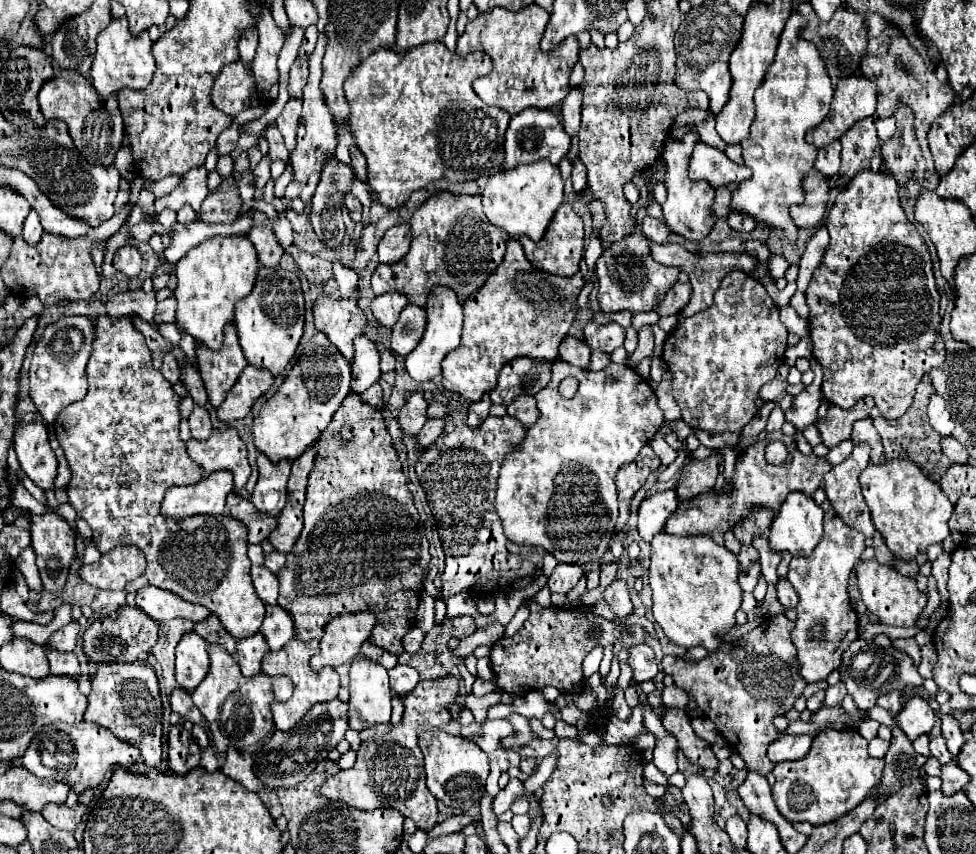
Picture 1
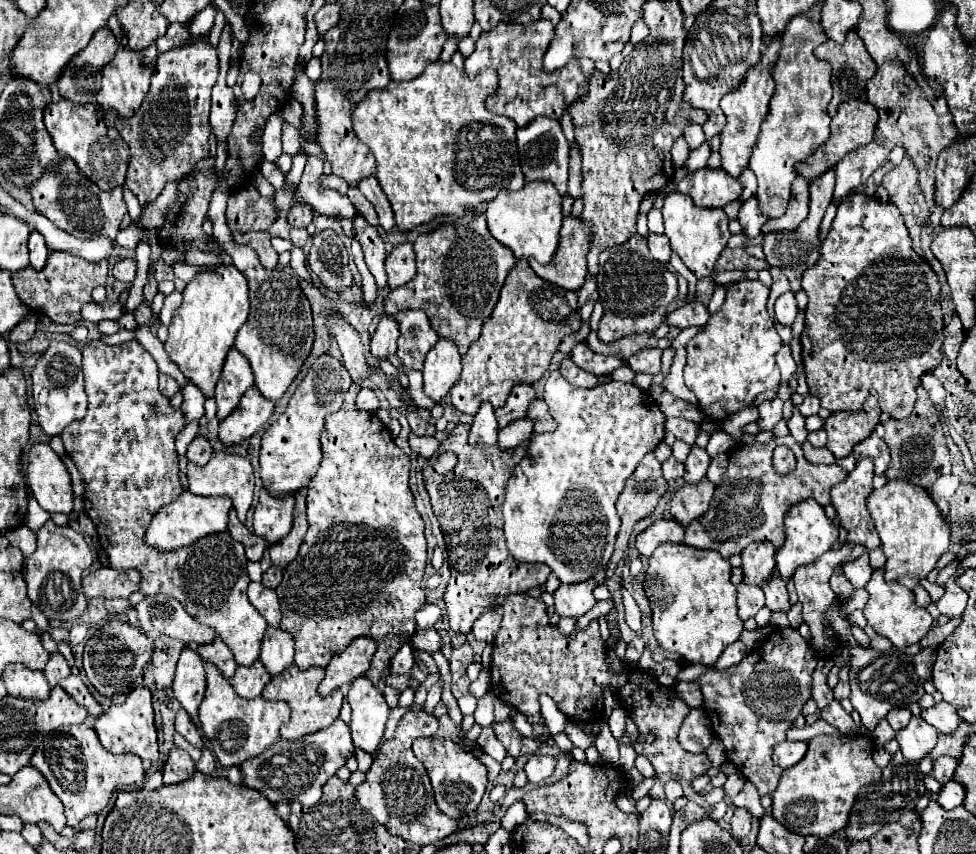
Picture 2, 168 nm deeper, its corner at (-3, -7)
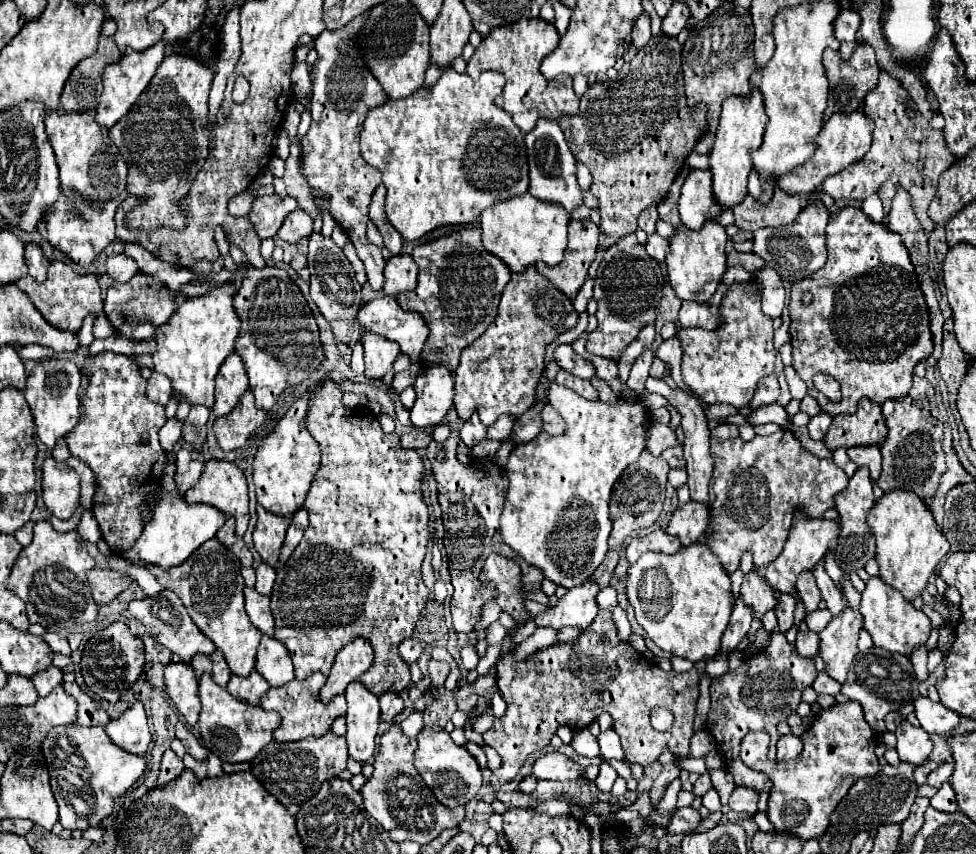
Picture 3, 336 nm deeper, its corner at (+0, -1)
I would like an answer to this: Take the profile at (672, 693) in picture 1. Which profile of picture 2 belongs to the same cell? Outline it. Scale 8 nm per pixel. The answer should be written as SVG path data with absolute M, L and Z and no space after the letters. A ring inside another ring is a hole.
M690 710L678 732L678 742L692 754L704 754L712 742L712 724L704 710Z

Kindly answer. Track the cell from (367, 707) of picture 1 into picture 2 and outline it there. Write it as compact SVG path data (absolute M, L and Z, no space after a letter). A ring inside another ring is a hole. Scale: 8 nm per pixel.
M360 676L350 684L348 704L352 708L350 732L354 746L374 754L382 742L384 724L390 714L382 692L366 676Z

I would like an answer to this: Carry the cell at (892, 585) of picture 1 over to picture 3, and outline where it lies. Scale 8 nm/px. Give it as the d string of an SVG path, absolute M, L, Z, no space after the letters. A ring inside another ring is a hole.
M879 576L869 578L867 588L863 590L861 596L863 600L861 600L859 612L865 618L865 630L871 634L875 646L909 656L909 652L915 646L927 642L931 632L931 620L921 610L917 610L911 602L905 602L905 598L901 598L897 590L893 590L891 586L885 586L885 582L881 582Z

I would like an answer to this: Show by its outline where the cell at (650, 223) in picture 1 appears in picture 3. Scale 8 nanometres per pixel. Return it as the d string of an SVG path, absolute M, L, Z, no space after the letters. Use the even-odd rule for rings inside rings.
M651 234L647 244L645 244L645 248L647 248L647 254L651 258L655 258L657 262L665 262L665 254L669 250L669 242L665 238L661 238L659 234Z

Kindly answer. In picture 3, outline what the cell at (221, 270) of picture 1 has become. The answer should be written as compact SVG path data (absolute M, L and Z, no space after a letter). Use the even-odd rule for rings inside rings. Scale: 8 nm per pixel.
M233 280L211 290L203 296L187 298L175 314L157 330L157 350L153 352L155 370L169 376L173 382L173 394L185 396L191 404L213 406L215 376L223 360L235 350L235 340L241 330L241 318L233 306L237 286Z

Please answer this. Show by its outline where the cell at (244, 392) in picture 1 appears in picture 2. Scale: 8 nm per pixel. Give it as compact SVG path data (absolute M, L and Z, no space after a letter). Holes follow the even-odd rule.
M252 386L242 396L238 408L220 422L218 438L226 446L238 444L238 442L250 438L254 432L258 432L258 428L268 422L272 412L274 412L274 402L264 400L256 392L256 386Z

